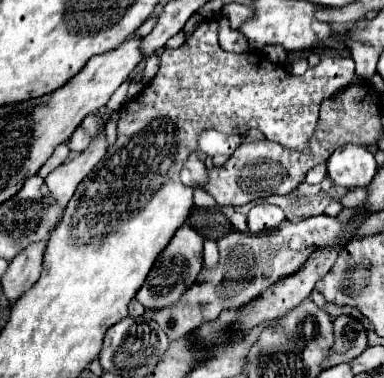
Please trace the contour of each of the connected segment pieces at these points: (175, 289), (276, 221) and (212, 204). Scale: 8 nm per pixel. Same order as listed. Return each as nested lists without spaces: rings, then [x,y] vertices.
[[[184,223],[182,227],[178,227],[166,249],[158,255],[146,281],[138,289],[136,299],[150,311],[158,307],[168,307],[170,303],[182,297],[182,293],[190,287],[190,283],[194,283],[200,269],[202,269],[202,237],[188,223]]]
[[[256,203],[248,213],[248,229],[250,233],[262,233],[270,229],[278,229],[286,223],[286,217],[280,207],[270,203]]]
[[[199,188],[194,190],[194,204],[200,208],[221,210],[214,198]]]

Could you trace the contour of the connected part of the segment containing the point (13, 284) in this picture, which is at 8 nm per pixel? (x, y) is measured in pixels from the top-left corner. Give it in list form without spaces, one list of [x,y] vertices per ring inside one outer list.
[[[46,241],[32,243],[26,251],[14,257],[2,275],[2,289],[10,305],[14,305],[22,293],[26,293],[40,277],[42,269],[42,255],[46,249]]]

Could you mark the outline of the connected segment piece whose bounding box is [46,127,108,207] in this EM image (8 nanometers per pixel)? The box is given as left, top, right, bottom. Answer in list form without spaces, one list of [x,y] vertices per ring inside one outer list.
[[[100,127],[100,131],[96,133],[96,137],[92,139],[92,143],[88,145],[88,149],[80,157],[62,163],[56,171],[52,171],[46,177],[46,185],[48,185],[50,193],[56,197],[58,205],[66,207],[66,203],[72,199],[78,183],[104,157],[106,147],[108,147],[108,143],[106,143],[106,131],[104,131],[104,127]]]

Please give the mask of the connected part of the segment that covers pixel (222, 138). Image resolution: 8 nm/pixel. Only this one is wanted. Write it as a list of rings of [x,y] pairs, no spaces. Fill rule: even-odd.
[[[208,129],[208,131],[202,131],[198,137],[198,151],[204,151],[210,157],[214,157],[218,153],[232,155],[240,143],[242,143],[242,137],[238,137],[238,135],[226,135],[226,133]]]

